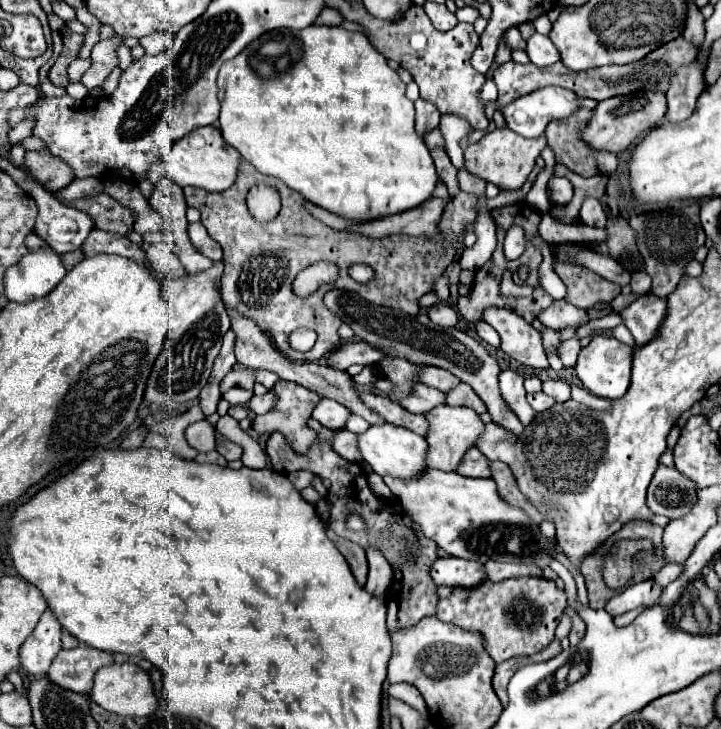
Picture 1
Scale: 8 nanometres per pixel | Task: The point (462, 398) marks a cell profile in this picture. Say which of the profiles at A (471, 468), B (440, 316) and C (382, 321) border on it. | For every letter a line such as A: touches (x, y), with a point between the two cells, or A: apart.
A: apart
B: apart
C: touches (477, 394)

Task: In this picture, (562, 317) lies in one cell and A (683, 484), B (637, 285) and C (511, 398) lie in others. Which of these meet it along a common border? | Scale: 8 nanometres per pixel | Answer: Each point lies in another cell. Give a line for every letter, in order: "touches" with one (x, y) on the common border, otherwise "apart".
A: apart
B: apart
C: apart

